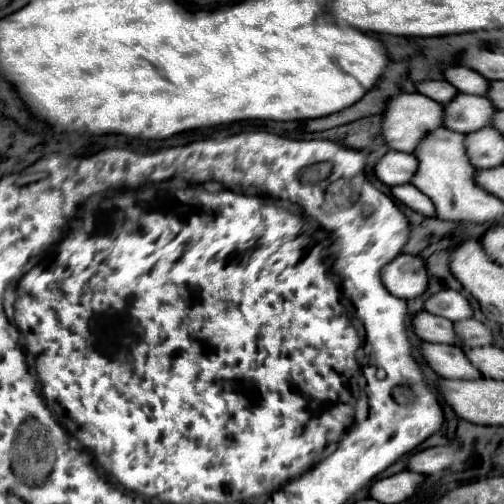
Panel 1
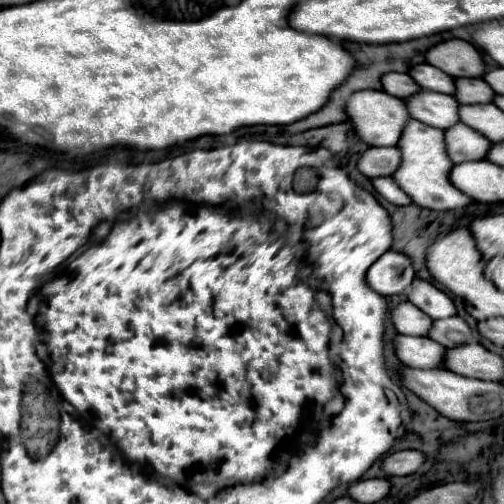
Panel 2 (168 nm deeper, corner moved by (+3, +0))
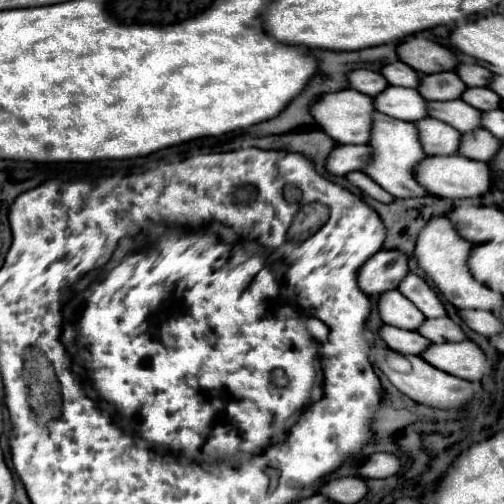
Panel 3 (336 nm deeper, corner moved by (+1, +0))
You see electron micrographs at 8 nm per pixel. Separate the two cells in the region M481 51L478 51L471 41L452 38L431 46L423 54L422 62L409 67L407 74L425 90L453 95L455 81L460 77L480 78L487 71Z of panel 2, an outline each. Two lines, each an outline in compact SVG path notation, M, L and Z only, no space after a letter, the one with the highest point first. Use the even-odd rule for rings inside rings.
M452 38L431 46L423 54L422 62L442 69L442 72L457 78L480 78L487 71L481 51L471 41Z
M421 62L409 67L407 74L425 90L449 95L455 92L456 79L428 63Z

